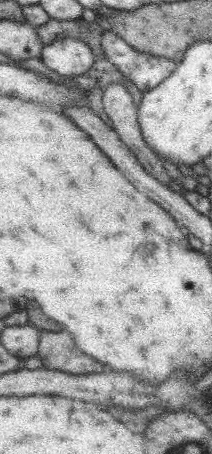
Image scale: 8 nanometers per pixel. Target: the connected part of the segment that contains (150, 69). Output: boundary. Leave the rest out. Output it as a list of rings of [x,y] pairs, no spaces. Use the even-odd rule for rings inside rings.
[[[103,31],[100,39],[105,58],[141,91],[153,89],[176,68],[173,59],[138,52],[115,32]]]

